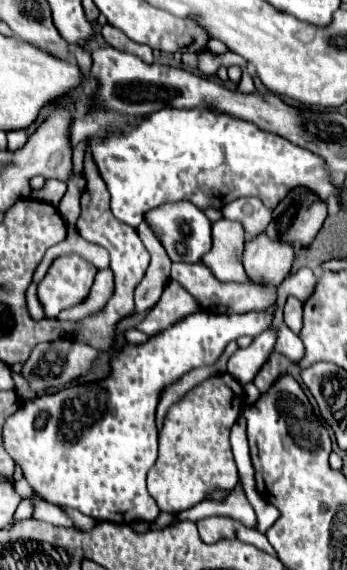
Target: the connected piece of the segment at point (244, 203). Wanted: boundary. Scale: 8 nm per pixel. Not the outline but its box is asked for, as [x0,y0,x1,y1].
[222,197,272,239]

